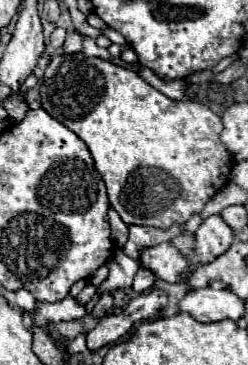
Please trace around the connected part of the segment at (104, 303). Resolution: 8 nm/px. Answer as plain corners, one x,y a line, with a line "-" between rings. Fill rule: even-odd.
103,293
101,299
97,301
97,305
93,307
91,315
93,315
95,319
101,319
101,317
105,317
111,309
113,309
113,297
111,297
111,293

